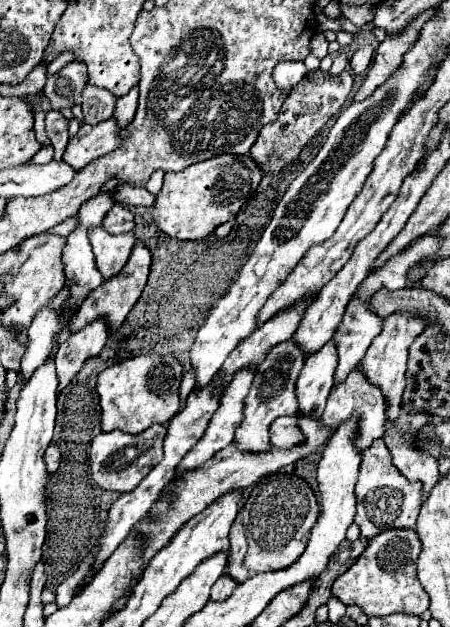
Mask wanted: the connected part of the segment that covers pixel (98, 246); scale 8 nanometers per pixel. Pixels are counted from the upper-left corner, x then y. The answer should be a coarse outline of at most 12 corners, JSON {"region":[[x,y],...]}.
{"region":[[92,227],[88,239],[104,279],[122,271],[136,243],[132,231],[110,235]]}

